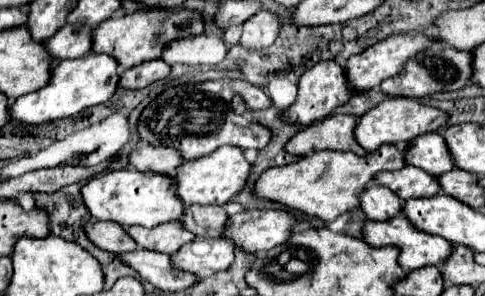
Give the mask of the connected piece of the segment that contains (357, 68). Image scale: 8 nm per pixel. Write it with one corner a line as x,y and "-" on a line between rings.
395,34
395,36
389,36
377,44
373,44
371,48
367,48
365,52
357,54
357,56
351,56
347,62
345,62
345,70
347,70
347,84
353,88
355,94
359,92
367,92
371,90
373,86
379,86
381,80
389,78
389,76
395,76
397,72
401,72
403,64
419,54
421,50
425,50
433,40
425,34
417,34
417,36
409,36
409,34

